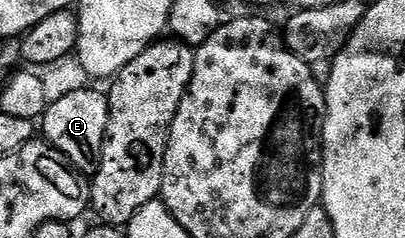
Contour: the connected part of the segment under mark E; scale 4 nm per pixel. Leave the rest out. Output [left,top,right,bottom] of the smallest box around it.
[42,90,108,176]

